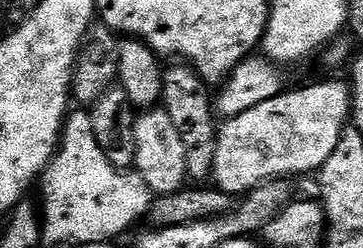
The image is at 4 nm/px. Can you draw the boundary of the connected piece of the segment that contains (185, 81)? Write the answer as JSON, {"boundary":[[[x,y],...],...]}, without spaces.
{"boundary":[[[179,65],[183,67],[168,66],[163,73],[163,97],[162,108],[166,109],[169,117],[173,119],[173,124],[179,134],[184,139],[185,156],[188,158],[187,178],[192,184],[207,185],[212,182],[215,174],[215,154],[217,153],[217,141],[219,133],[217,130],[217,111],[213,106],[213,95],[210,95],[208,84],[203,82],[202,77],[195,72],[195,68],[190,65]]]}

